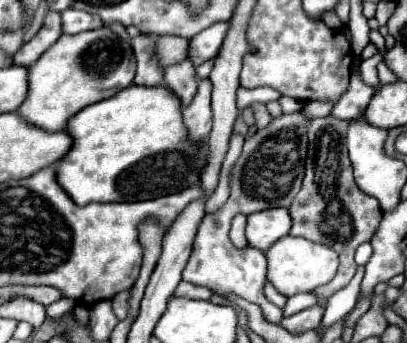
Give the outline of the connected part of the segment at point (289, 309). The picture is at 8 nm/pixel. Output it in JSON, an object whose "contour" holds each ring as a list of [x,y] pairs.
{"contour":[[[294,294],[288,298],[286,302],[286,308],[284,308],[284,316],[292,316],[300,310],[306,310],[310,306],[316,304],[316,296],[314,294]]]}

